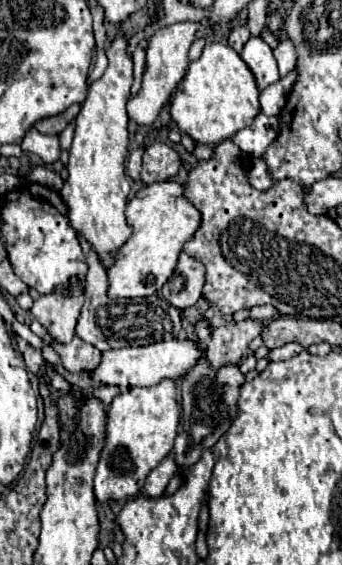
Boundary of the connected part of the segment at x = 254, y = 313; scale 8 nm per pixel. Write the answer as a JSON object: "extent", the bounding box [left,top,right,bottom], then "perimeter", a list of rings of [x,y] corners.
{"extent":[250,305,278,321],"perimeter":[[[256,305],[256,307],[252,307],[250,309],[250,317],[252,319],[260,319],[260,321],[270,321],[270,319],[274,319],[278,315],[278,309],[276,307],[272,307],[272,305]]]}

